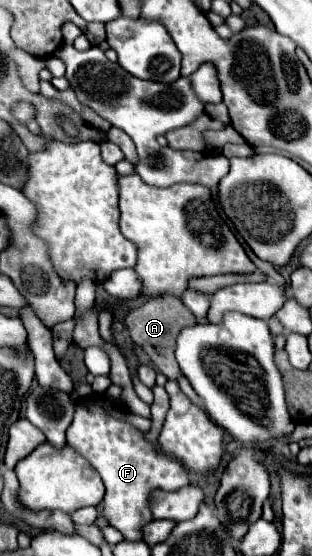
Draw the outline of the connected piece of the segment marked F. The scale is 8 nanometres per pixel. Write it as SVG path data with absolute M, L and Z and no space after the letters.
M89 396L77 404L75 418L67 428L67 444L81 452L101 474L107 490L103 498L105 518L111 526L123 532L125 540L143 540L143 526L153 520L149 494L155 488L175 492L189 486L187 470L181 466L179 460L159 452L145 440L143 432L135 430L131 424L105 414L97 396Z

